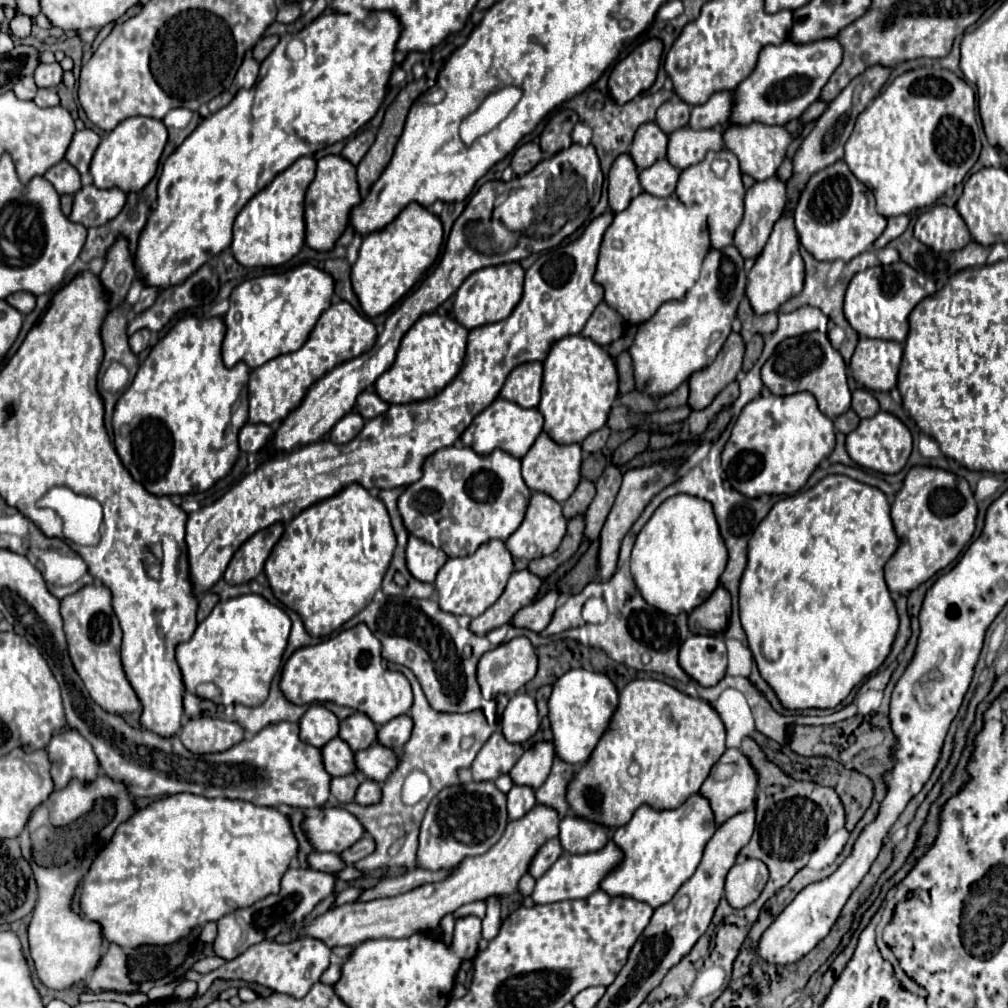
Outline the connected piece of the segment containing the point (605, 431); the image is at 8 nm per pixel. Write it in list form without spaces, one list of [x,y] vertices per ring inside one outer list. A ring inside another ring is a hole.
[[[601,428],[601,430],[593,432],[593,434],[589,434],[589,436],[581,442],[583,452],[589,452],[589,454],[599,452],[599,450],[605,446],[605,442],[607,442],[609,434],[611,434],[611,432],[609,432],[609,428]]]

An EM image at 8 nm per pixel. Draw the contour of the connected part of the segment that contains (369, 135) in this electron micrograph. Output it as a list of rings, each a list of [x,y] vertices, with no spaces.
[[[363,130],[363,132],[359,132],[355,138],[351,138],[347,142],[347,146],[343,148],[341,156],[345,160],[349,160],[353,166],[357,166],[361,162],[361,158],[367,154],[367,150],[371,148],[373,142],[375,142],[375,134],[371,130]]]

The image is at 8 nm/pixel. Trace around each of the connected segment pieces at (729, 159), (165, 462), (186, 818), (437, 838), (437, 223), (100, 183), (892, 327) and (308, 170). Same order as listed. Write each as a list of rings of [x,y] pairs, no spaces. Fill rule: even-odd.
[[[729,150],[709,152],[709,156],[701,164],[685,168],[679,176],[675,194],[683,204],[695,206],[697,212],[705,216],[705,224],[709,224],[711,234],[711,248],[725,248],[733,244],[733,234],[743,220],[743,198],[745,198],[739,160],[737,156],[733,156],[733,152]],[[711,160],[714,160],[712,166]],[[711,168],[715,174],[711,172]]]
[[[187,316],[179,320],[169,334],[153,346],[131,386],[117,400],[113,412],[115,450],[133,480],[155,496],[205,492],[217,480],[225,478],[239,458],[237,432],[247,424],[249,368],[245,364],[225,368],[221,360],[223,336],[225,324],[221,318]]]
[[[195,794],[165,796],[117,826],[117,832],[97,854],[83,878],[79,910],[81,916],[101,926],[105,940],[123,946],[127,955],[141,944],[173,944],[197,924],[203,926],[237,908],[247,908],[269,894],[277,894],[281,876],[295,856],[297,840],[291,824],[275,808]]]
[[[469,782],[441,790],[429,804],[417,848],[417,866],[425,870],[453,868],[469,856],[485,854],[503,836],[507,826],[507,800],[493,782]]]
[[[409,204],[401,214],[383,230],[371,232],[363,238],[359,258],[351,270],[353,292],[359,298],[361,310],[375,318],[393,308],[435,262],[443,242],[443,226],[439,216],[431,214],[419,204]]]
[[[133,116],[119,122],[97,146],[89,174],[97,188],[121,188],[123,192],[139,192],[155,176],[161,152],[167,142],[167,128],[161,120]]]
[[[905,264],[867,268],[853,276],[845,292],[845,318],[857,334],[867,338],[883,338],[903,342],[909,332],[909,314],[923,298],[937,291],[933,279],[920,274]]]
[[[309,156],[299,158],[285,172],[281,172],[265,190],[255,194],[235,218],[231,252],[241,266],[279,266],[289,262],[303,246],[305,220],[303,198],[307,186],[315,178],[315,160]]]

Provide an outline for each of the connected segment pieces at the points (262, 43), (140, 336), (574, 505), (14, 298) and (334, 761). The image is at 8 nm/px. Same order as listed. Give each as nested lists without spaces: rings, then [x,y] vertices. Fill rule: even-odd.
[[[265,36],[265,38],[261,38],[255,44],[255,48],[253,48],[253,58],[257,62],[263,62],[271,54],[271,50],[277,46],[277,42],[279,42],[279,36]]]
[[[137,330],[131,338],[129,338],[129,346],[135,354],[141,354],[147,346],[149,346],[149,338],[151,338],[151,332],[149,330]]]
[[[581,480],[577,490],[571,494],[571,498],[561,504],[563,506],[563,516],[567,520],[571,520],[573,516],[583,514],[587,510],[587,506],[591,504],[593,496],[595,496],[595,484],[589,482],[589,480]]]
[[[15,292],[7,296],[7,302],[15,306],[21,314],[29,314],[35,308],[35,296],[31,292]]]
[[[341,738],[329,740],[329,744],[325,744],[321,748],[321,756],[323,756],[325,770],[331,776],[345,776],[345,774],[355,772],[353,752],[351,752],[351,748]]]

